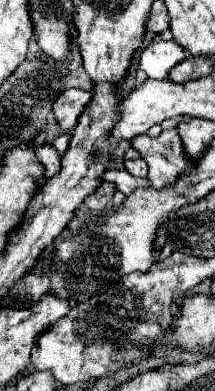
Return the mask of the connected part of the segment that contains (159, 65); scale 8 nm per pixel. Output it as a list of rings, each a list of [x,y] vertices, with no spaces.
[[[155,40],[141,52],[139,70],[143,70],[147,78],[163,80],[167,78],[167,72],[183,58],[183,48],[179,48],[179,44],[175,44],[173,40]]]

